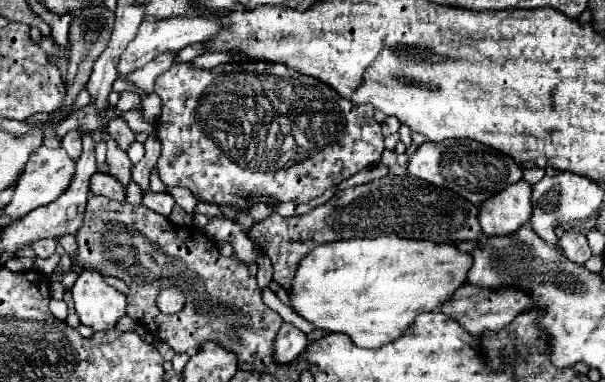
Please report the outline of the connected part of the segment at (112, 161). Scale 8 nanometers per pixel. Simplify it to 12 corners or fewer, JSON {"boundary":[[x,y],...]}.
{"boundary":[[105,125],[101,139],[107,143],[107,165],[119,183],[131,181],[133,163],[127,153],[115,145]]}

